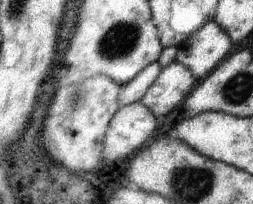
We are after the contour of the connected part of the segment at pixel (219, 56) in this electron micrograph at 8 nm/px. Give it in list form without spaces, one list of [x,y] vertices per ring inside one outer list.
[[[210,20],[182,40],[177,47],[175,62],[186,66],[196,79],[204,80],[228,57],[233,43],[224,28]]]

